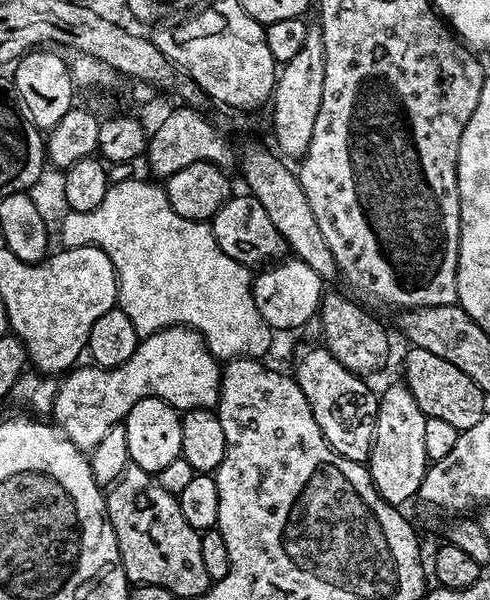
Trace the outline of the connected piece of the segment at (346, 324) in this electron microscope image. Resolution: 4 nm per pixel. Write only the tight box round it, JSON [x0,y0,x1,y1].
[318,291,391,376]

